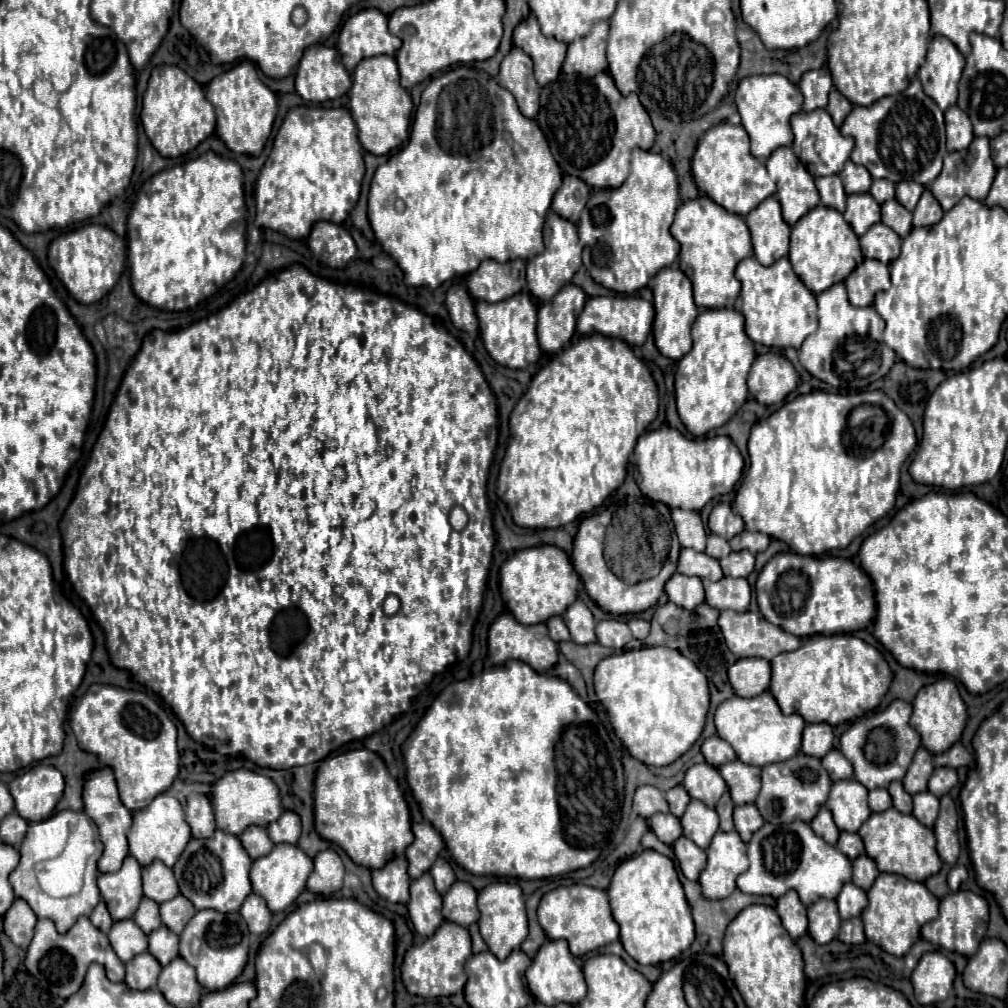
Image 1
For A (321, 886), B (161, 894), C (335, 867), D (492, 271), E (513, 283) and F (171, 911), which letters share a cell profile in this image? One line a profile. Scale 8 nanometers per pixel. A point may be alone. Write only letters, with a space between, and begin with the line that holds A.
A C
B
D E
F

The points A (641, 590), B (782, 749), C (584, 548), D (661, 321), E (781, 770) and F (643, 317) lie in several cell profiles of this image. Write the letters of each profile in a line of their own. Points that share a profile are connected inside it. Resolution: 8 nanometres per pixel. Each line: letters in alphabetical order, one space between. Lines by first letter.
A C
B
D
E
F

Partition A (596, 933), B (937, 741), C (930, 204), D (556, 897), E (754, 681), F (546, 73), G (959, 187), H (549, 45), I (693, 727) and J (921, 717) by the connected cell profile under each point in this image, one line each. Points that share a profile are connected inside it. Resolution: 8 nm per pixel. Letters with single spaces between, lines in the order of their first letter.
A D
B J
C
E
F H
G
I

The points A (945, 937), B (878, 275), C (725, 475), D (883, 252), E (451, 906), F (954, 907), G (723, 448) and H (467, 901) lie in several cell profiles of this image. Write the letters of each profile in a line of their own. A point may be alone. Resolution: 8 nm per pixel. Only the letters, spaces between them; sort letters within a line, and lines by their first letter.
A F
B
C G
D
E H

